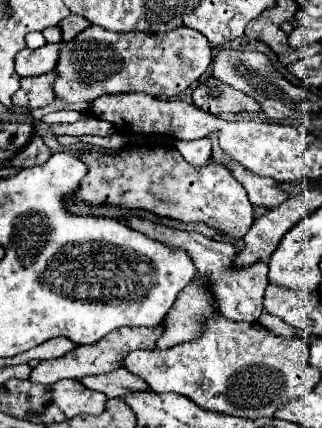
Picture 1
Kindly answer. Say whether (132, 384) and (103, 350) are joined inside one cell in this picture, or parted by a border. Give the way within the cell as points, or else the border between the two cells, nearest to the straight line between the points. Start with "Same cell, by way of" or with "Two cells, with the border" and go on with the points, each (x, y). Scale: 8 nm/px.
Two cells, with the border (80, 380), (85, 376), (106, 374), (107, 372), (116, 370), (120, 367)

